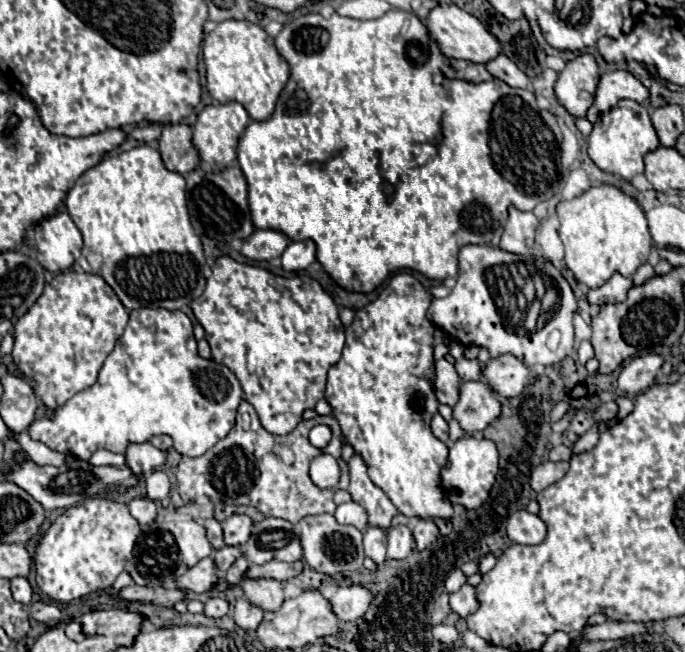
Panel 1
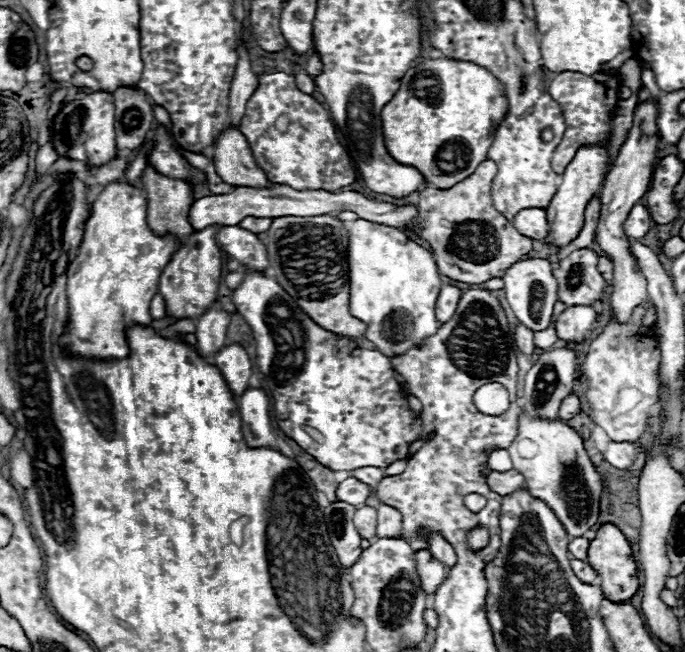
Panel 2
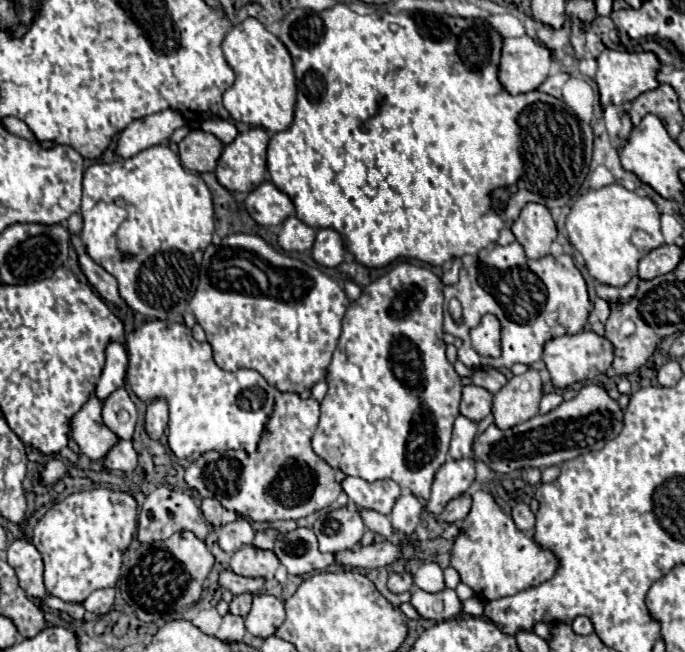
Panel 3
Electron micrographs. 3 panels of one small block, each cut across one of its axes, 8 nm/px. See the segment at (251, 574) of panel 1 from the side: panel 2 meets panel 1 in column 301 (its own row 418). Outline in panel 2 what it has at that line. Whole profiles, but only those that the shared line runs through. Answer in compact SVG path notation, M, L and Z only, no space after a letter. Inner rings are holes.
M570 394L568 398L564 398L562 404L560 404L560 410L558 410L558 414L560 414L562 420L574 418L578 412L580 412L580 400L578 400L576 394Z

